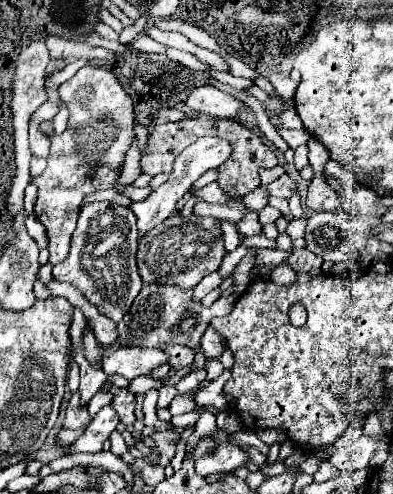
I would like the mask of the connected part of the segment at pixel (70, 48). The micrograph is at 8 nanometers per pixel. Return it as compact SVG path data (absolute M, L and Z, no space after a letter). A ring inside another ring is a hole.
M46 35L44 43L46 43L46 47L48 47L51 56L51 61L46 68L47 75L52 75L56 71L61 71L68 63L72 63L74 59L80 59L80 57L86 57L87 60L92 60L96 58L112 59L114 56L112 51L105 48L74 43L74 41L56 37L56 35ZM56 57L62 57L62 63L58 66L56 66L55 63Z

